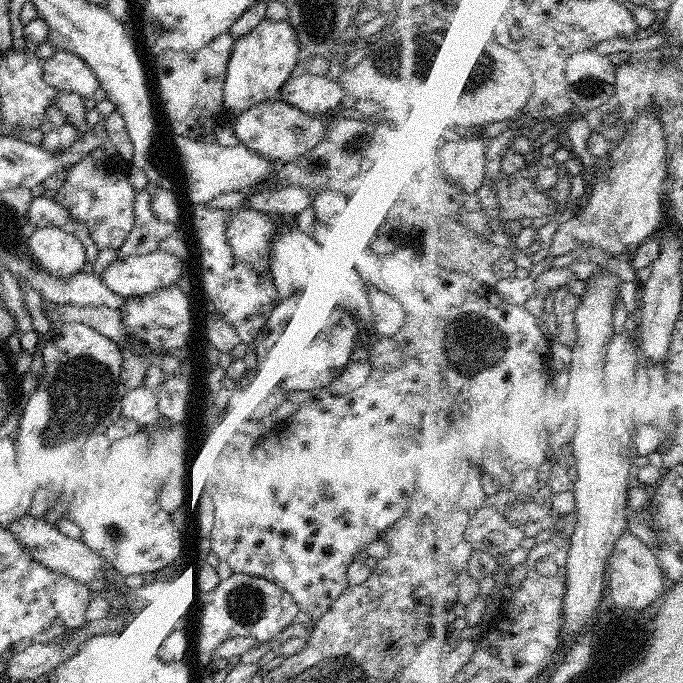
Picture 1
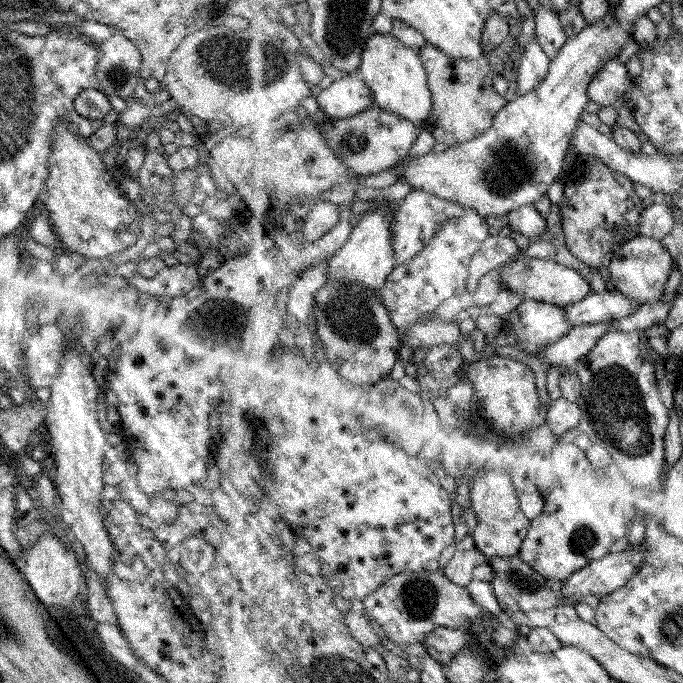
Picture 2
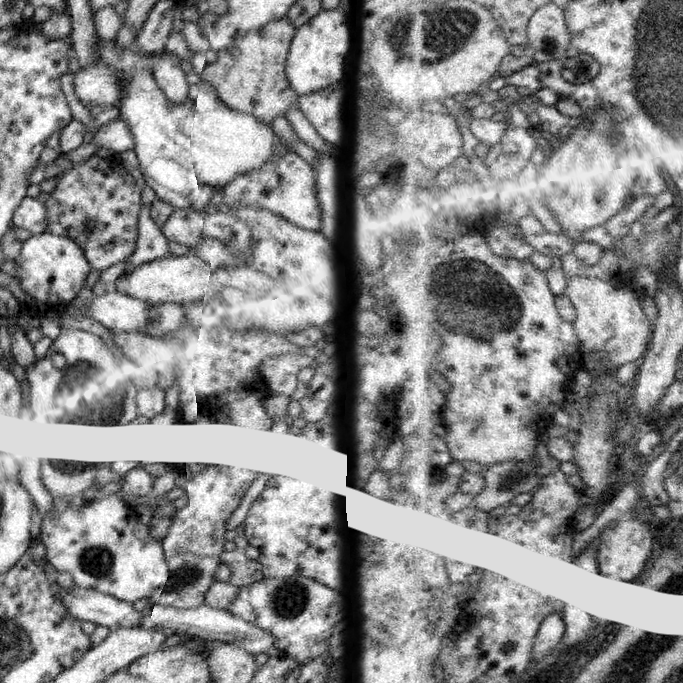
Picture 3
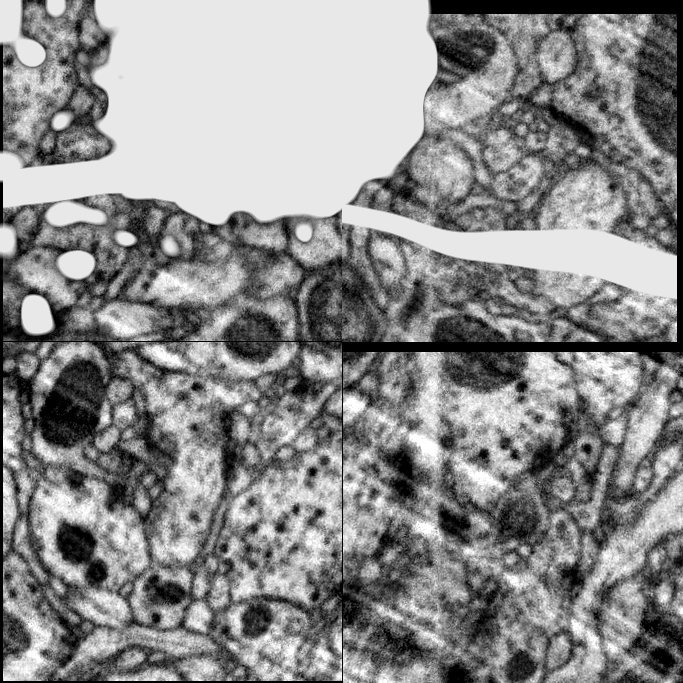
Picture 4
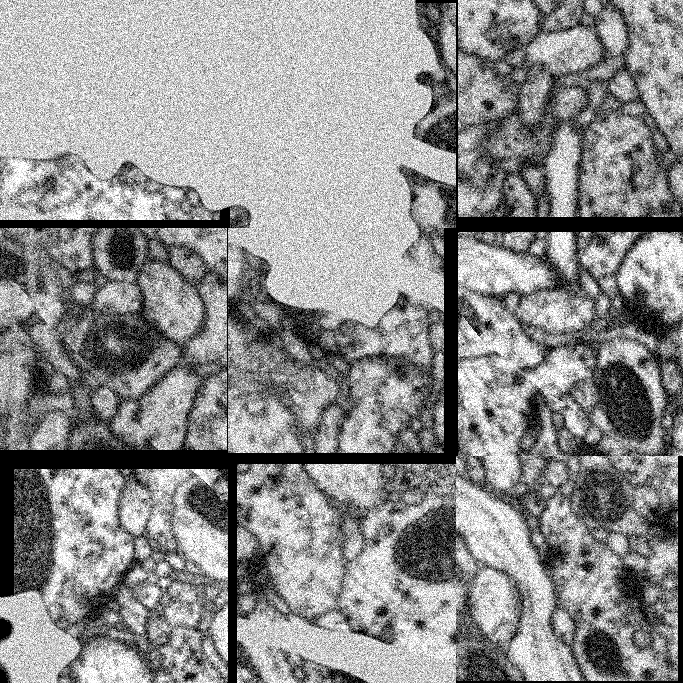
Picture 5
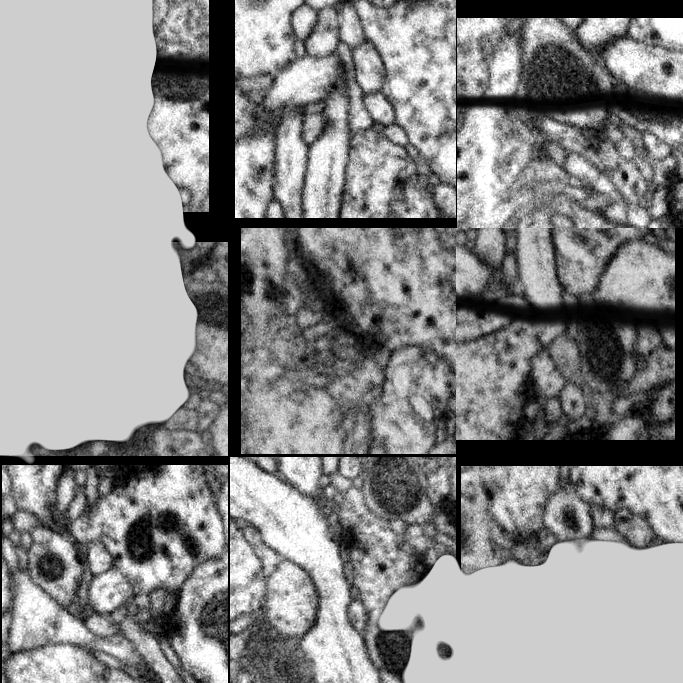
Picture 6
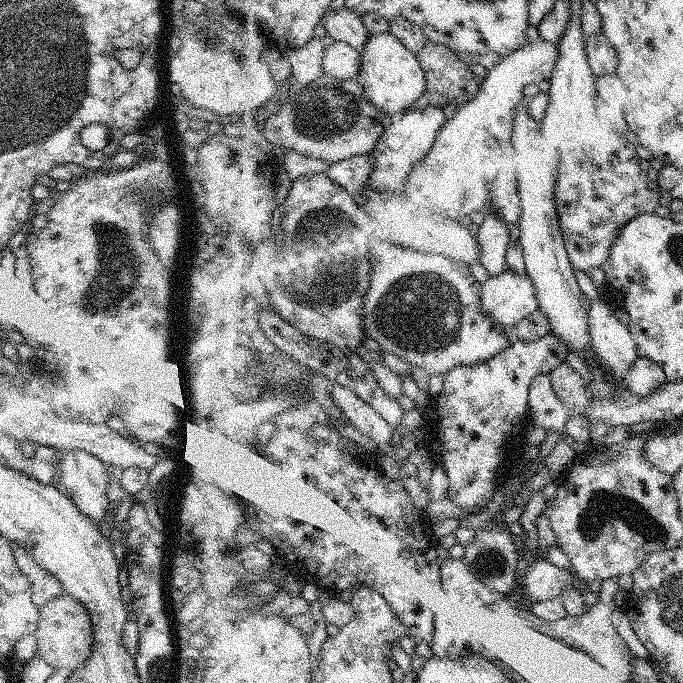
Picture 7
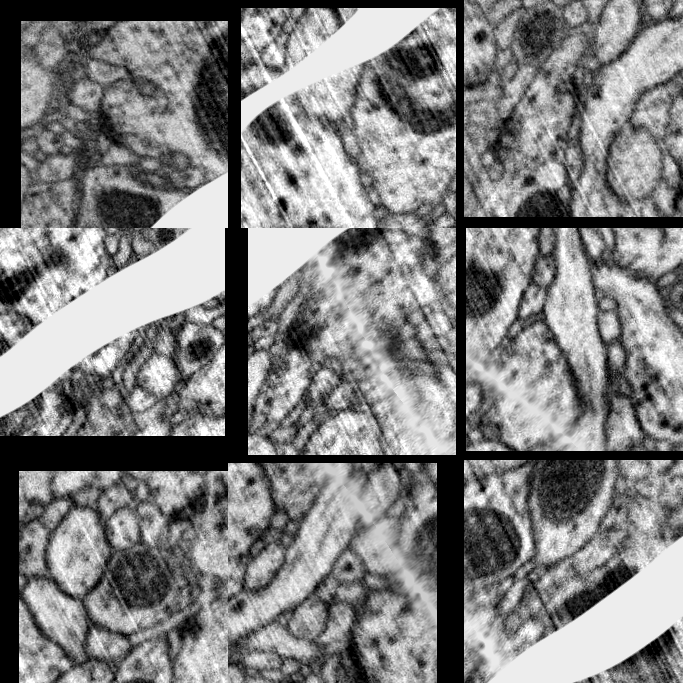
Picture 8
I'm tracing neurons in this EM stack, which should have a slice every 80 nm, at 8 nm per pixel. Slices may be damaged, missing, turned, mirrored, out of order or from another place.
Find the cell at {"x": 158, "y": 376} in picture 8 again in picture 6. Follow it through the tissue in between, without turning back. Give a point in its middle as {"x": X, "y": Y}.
{"x": 108, "y": 591}

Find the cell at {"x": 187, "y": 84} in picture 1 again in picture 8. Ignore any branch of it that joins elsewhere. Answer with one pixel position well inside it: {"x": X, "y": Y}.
{"x": 26, "y": 554}

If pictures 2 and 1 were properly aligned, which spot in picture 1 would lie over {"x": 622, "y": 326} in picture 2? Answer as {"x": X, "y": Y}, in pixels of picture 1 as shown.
{"x": 72, "y": 315}

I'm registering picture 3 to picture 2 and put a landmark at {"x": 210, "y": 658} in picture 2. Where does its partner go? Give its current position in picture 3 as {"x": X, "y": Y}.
{"x": 444, "y": 660}

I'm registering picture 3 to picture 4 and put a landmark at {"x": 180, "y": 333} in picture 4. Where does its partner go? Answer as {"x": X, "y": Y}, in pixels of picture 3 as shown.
{"x": 193, "y": 331}

